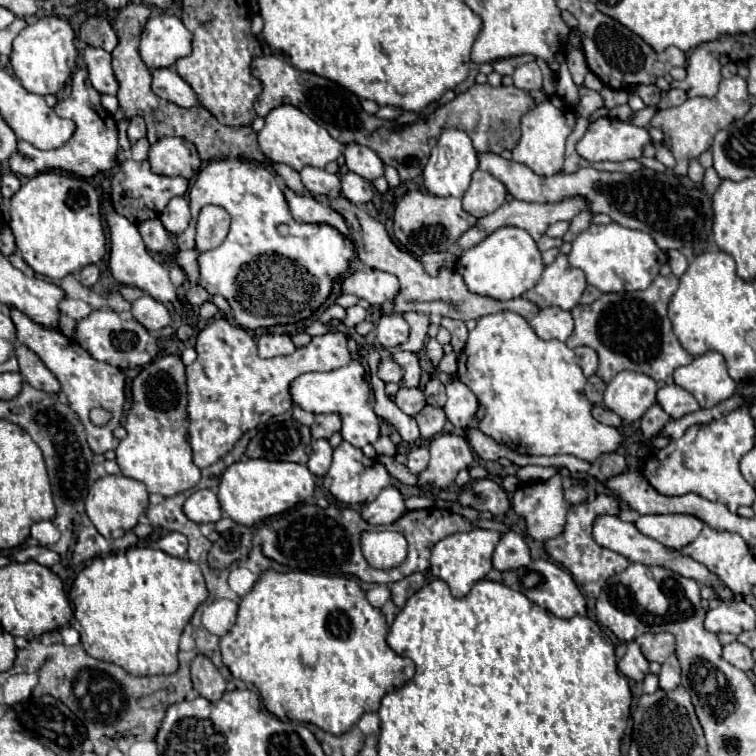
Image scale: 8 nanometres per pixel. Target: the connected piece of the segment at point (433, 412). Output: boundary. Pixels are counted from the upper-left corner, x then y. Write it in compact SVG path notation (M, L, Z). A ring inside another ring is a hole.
M424 406L424 410L420 414L414 416L420 428L420 436L422 438L434 438L436 434L442 432L444 424L446 424L446 414L442 408L434 408L434 406Z

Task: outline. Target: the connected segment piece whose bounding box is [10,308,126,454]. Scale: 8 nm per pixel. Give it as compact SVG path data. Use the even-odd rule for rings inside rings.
M10 308L10 318L16 326L16 340L24 346L28 346L32 352L36 352L40 356L40 360L48 366L48 370L58 378L64 396L68 398L68 406L78 414L78 418L82 420L84 428L86 428L86 436L88 436L88 444L92 448L92 452L96 454L104 454L108 450L116 450L118 440L114 438L112 430L120 424L122 412L124 412L124 372L120 368L108 366L104 362L96 362L84 348L80 348L72 338L64 336L60 330L56 328L44 328L40 324L36 324L32 318L28 318L24 312L20 312L18 308ZM92 408L104 408L112 414L112 418L104 424L104 426L94 426L88 418Z

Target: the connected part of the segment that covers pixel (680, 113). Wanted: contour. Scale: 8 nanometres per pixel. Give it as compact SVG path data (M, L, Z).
M732 76L728 80L720 82L720 90L716 96L712 98L704 98L704 96L696 96L696 98L688 98L684 104L676 106L676 108L666 108L666 110L658 110L654 114L654 118L650 120L650 126L656 126L664 132L664 144L668 144L670 152L676 158L676 176L686 176L686 162L690 158L698 158L702 152L706 152L712 144L712 138L718 130L726 128L728 124L732 124L734 120L742 118L746 112L750 110L750 94L746 90L746 82L740 76Z

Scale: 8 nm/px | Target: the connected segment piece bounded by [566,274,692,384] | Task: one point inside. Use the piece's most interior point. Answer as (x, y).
(630, 331)

